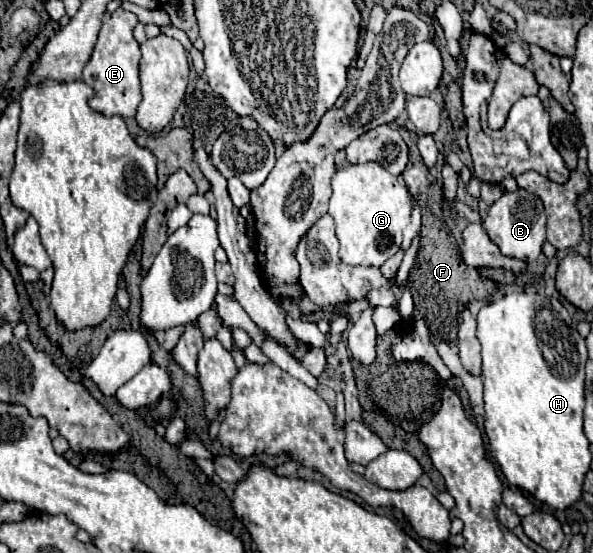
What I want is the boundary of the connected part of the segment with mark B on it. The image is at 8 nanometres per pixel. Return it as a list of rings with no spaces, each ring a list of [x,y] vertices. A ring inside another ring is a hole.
[[[517,189],[515,193],[503,193],[489,209],[483,219],[483,229],[489,239],[501,249],[503,255],[515,257],[521,261],[535,261],[541,255],[541,245],[545,243],[545,209],[539,197],[527,193],[525,189]]]

